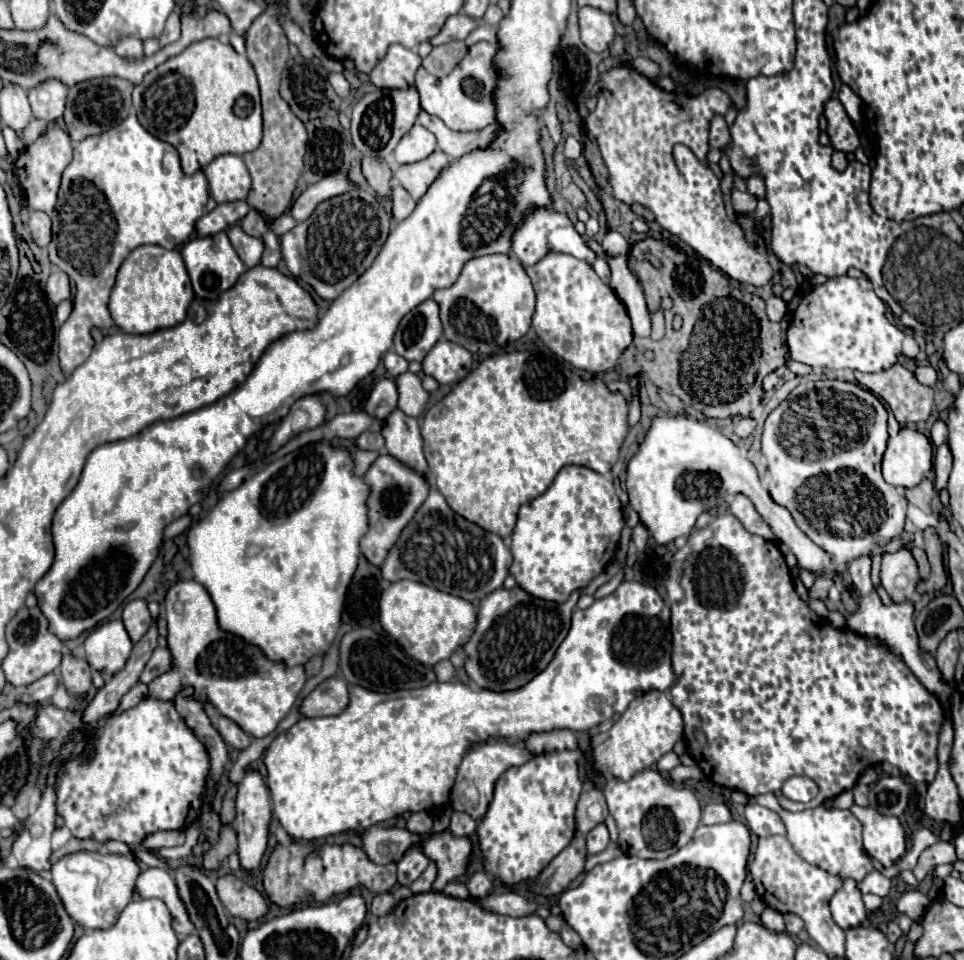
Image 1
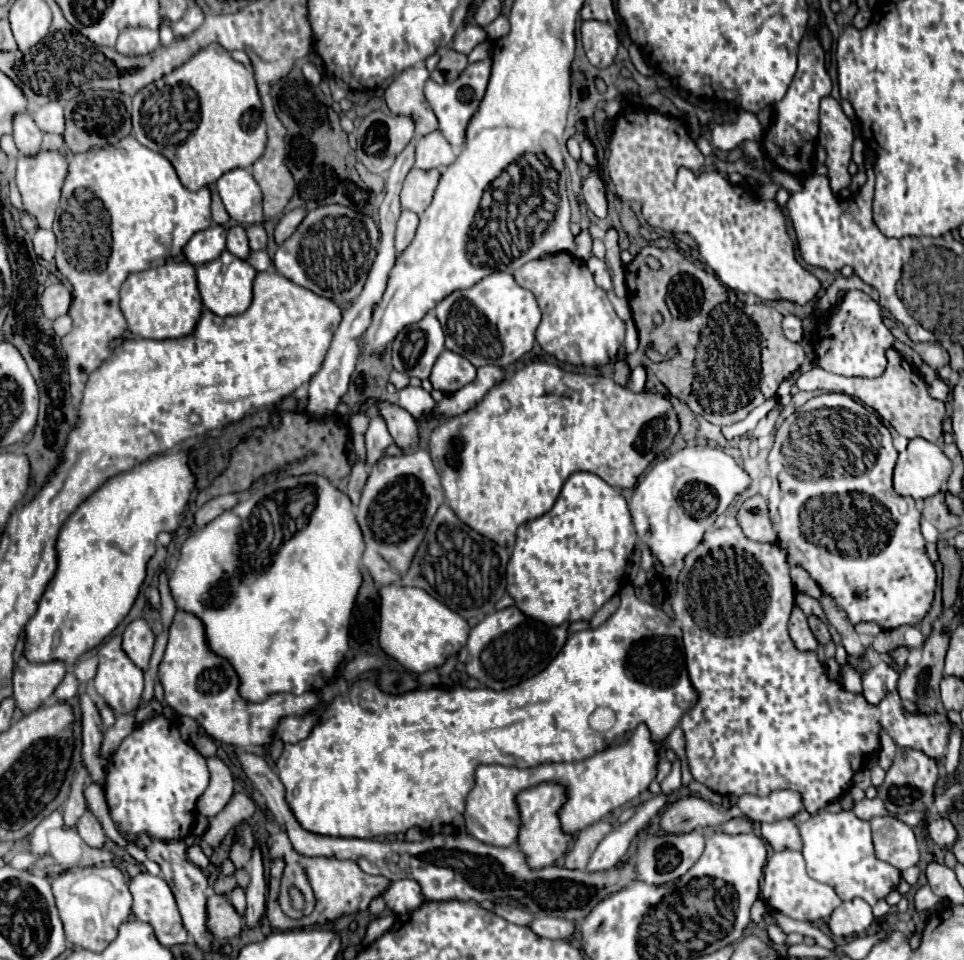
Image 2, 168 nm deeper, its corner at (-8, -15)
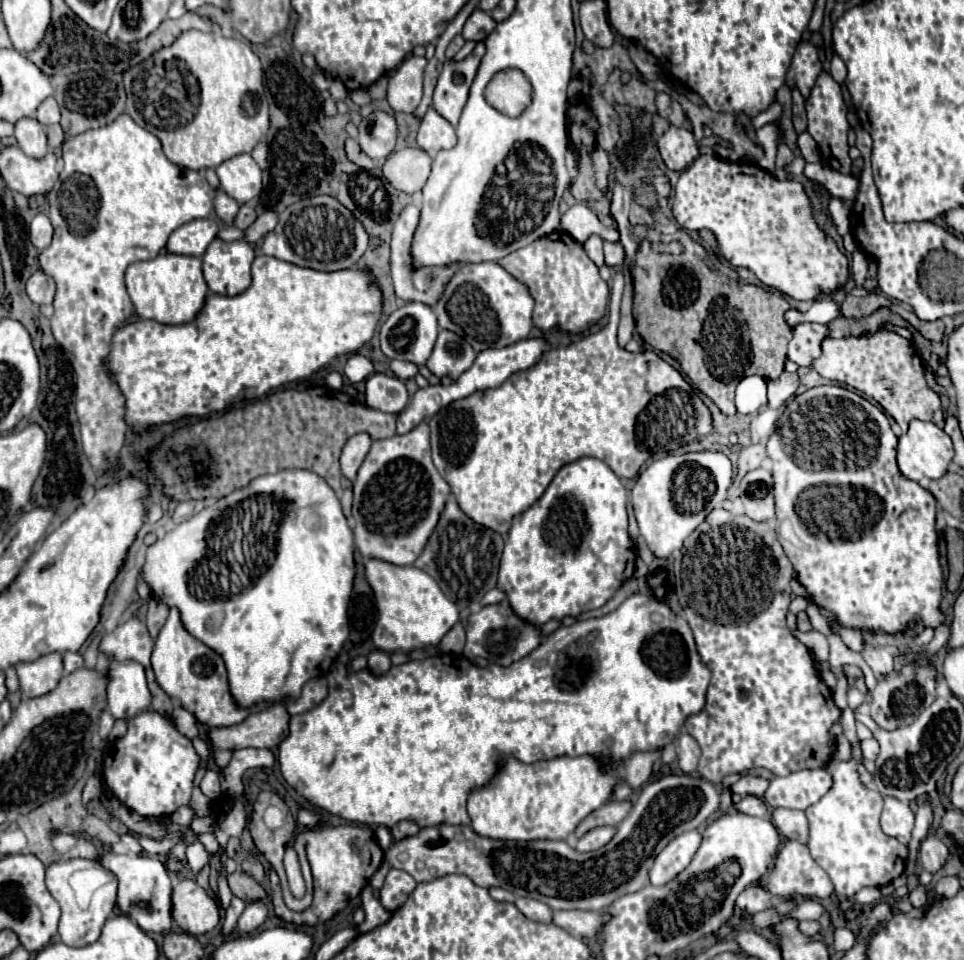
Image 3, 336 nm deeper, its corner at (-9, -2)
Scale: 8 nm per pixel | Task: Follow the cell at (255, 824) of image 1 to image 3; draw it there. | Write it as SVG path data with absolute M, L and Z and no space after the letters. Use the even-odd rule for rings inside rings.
M253 900L253 902L247 902L247 908L245 912L241 914L239 918L239 932L241 934L249 934L253 932L255 928L259 928L267 918L267 906L263 900Z

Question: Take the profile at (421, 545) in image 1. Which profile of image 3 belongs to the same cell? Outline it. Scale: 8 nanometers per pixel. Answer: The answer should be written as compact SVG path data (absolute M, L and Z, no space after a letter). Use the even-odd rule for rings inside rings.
M449 498L429 542L425 544L421 556L415 560L415 566L421 568L423 572L427 572L441 586L443 594L451 602L459 604L459 608L467 608L477 598L477 590L479 590L479 600L481 600L485 596L485 592L495 588L503 546L505 546L505 542L503 542L501 534L497 534L481 524L475 524L457 506L457 502L453 498ZM461 558L463 558L463 562L461 562ZM461 574L463 574L463 598L461 598Z

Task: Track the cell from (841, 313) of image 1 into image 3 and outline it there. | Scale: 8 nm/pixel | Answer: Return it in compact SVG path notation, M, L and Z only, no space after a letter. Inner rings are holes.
M855 250L853 260L851 260L851 278L855 284L863 284L867 280L867 258L863 252Z

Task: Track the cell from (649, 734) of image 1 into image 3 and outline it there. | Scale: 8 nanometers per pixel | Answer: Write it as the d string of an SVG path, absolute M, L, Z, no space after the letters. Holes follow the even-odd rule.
M503 756L497 762L497 772L485 786L473 790L467 798L467 812L473 822L473 830L487 838L503 838L503 840L565 840L577 824L591 814L593 810L601 808L613 788L623 782L619 776L619 766L609 756L559 756L553 760L539 760L533 764L523 764L515 756Z

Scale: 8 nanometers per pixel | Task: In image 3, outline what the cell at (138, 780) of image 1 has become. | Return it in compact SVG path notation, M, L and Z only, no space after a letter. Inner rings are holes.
M143 710L129 720L129 730L115 742L113 754L105 752L103 778L107 788L133 812L145 818L169 818L179 806L189 804L199 762L191 740L175 728L169 716Z

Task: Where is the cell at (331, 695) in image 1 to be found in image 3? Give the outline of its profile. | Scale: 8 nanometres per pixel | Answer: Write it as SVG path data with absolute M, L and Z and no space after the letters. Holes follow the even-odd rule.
M271 702L267 706L257 706L245 722L237 724L237 726L229 726L229 728L215 728L211 730L209 738L211 738L211 750L215 756L215 762L219 764L219 768L225 768L231 760L231 754L235 750L241 748L275 748L281 744L281 720L283 720L283 738L287 738L289 734L289 720L291 714L287 712L283 702Z

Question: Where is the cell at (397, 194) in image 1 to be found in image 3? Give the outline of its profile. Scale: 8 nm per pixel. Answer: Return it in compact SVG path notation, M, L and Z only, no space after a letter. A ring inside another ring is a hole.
M407 206L397 222L395 222L395 228L393 228L393 240L391 240L391 274L393 274L393 284L395 284L395 294L403 300L415 300L415 302L423 302L423 304L433 304L439 294L443 294L443 286L447 284L447 278L451 278L451 274L459 268L459 266L449 266L449 268L443 268L443 270L435 270L435 268L423 268L423 270L411 270L411 254L409 254L409 248L411 248L411 238L413 238L413 232L417 228L417 222L419 222L419 208L417 206Z

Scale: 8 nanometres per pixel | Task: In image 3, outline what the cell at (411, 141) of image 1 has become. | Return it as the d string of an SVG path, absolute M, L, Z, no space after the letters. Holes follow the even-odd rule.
M429 108L427 114L423 116L423 120L419 124L419 132L417 132L419 148L423 148L425 152L439 152L439 150L453 148L455 142L457 142L455 128L441 114L437 114L433 108Z

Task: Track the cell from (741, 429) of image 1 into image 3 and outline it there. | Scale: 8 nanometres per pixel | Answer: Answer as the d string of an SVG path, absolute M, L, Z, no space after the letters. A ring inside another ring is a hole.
M783 372L779 378L769 380L767 382L767 390L769 390L767 392L767 398L769 398L767 406L769 408L779 408L789 396L795 394L797 386L799 386L799 376L791 374L791 372Z

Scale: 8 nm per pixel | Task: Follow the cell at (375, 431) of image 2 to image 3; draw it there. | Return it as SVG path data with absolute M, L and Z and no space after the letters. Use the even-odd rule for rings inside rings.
M367 432L355 434L347 440L347 446L343 448L343 454L341 454L341 472L343 472L343 476L347 476L349 480L353 480L357 476L357 470L363 464L371 444L373 444L373 440Z

